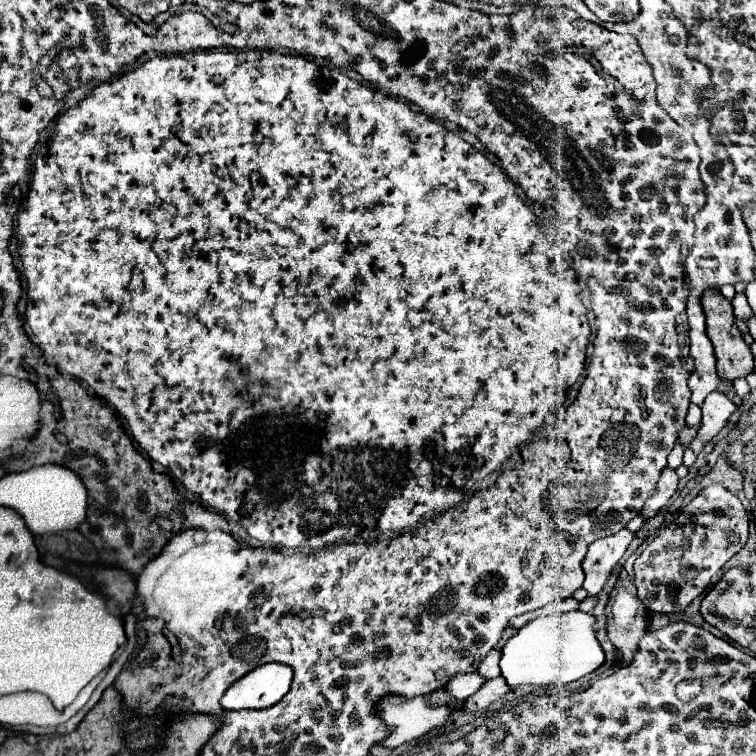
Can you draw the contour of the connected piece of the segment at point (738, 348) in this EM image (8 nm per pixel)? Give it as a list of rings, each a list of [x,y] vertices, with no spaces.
[[[707,288],[701,298],[701,306],[703,306],[705,318],[707,318],[707,336],[715,348],[719,378],[735,380],[735,378],[747,376],[753,370],[753,354],[751,354],[749,346],[745,344],[739,328],[735,326],[735,314],[733,314],[731,302],[717,288]]]

